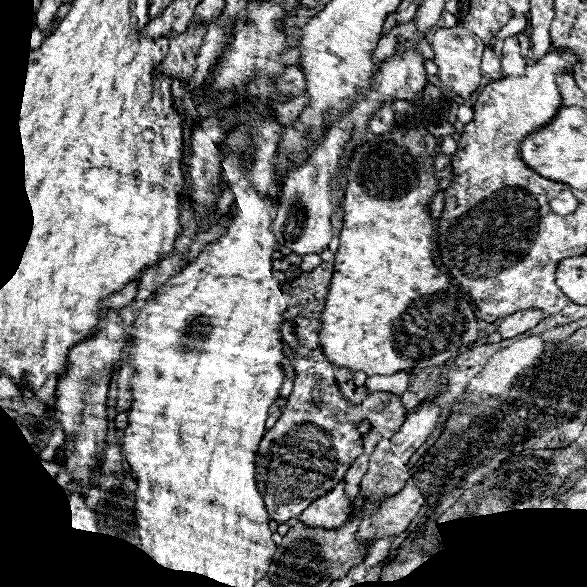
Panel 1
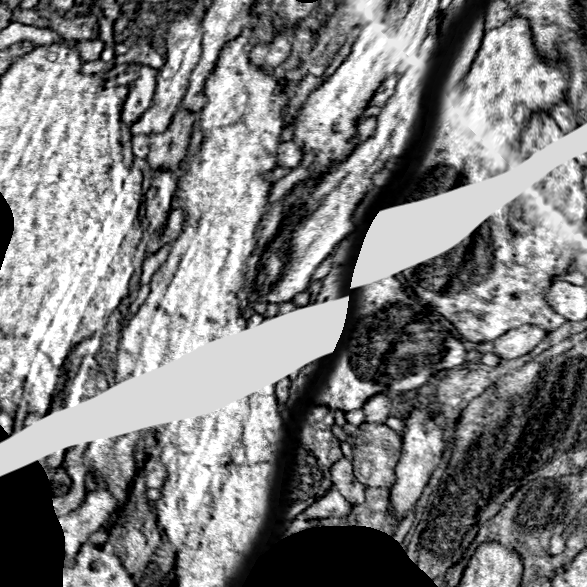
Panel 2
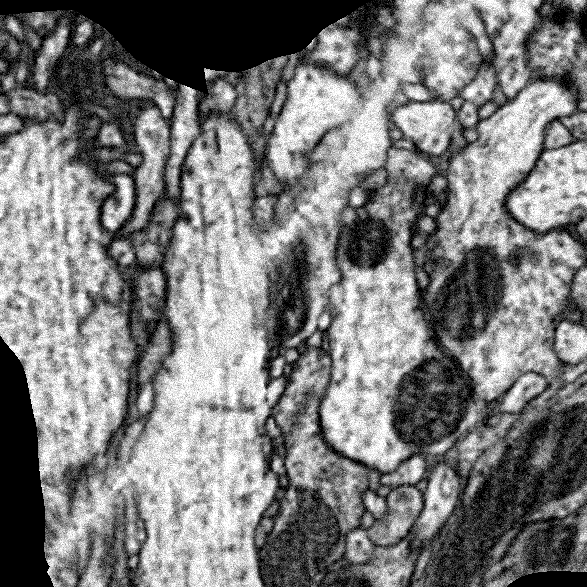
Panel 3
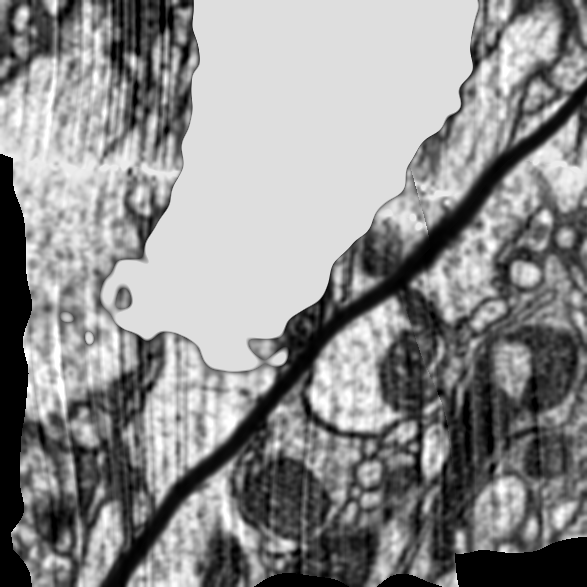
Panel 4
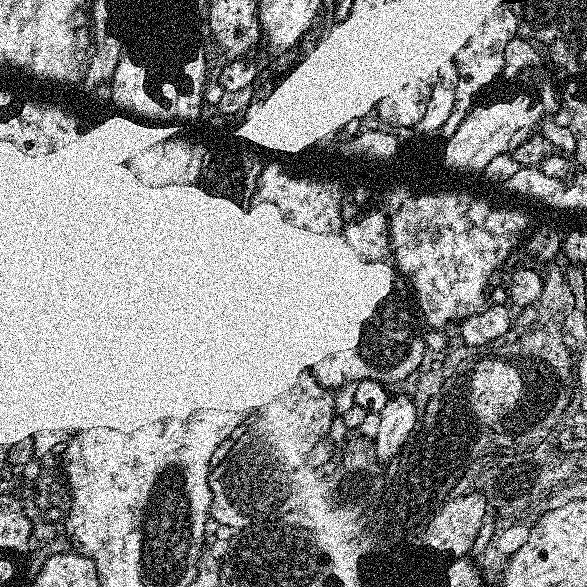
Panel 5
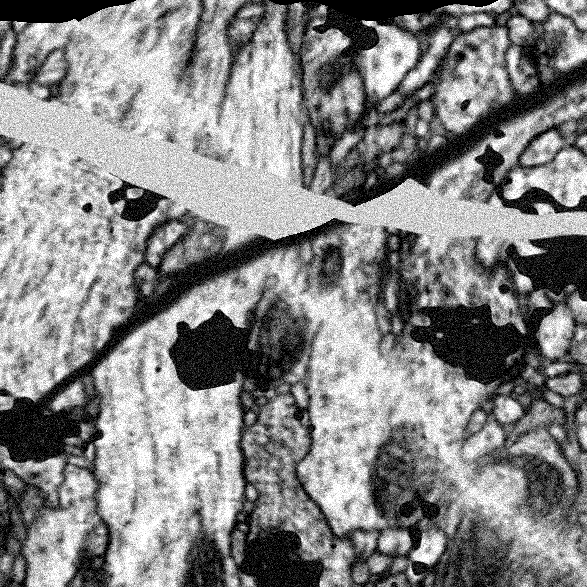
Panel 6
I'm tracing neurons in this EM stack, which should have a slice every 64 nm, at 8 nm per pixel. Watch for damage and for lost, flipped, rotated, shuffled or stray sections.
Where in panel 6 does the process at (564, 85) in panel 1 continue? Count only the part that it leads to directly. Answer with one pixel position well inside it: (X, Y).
(543, 148)

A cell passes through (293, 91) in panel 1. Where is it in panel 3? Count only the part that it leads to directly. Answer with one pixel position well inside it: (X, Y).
(262, 213)

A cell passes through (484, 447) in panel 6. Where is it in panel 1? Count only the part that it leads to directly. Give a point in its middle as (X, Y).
(521, 322)

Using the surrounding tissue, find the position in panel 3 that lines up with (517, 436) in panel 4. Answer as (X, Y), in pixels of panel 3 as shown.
(532, 521)

